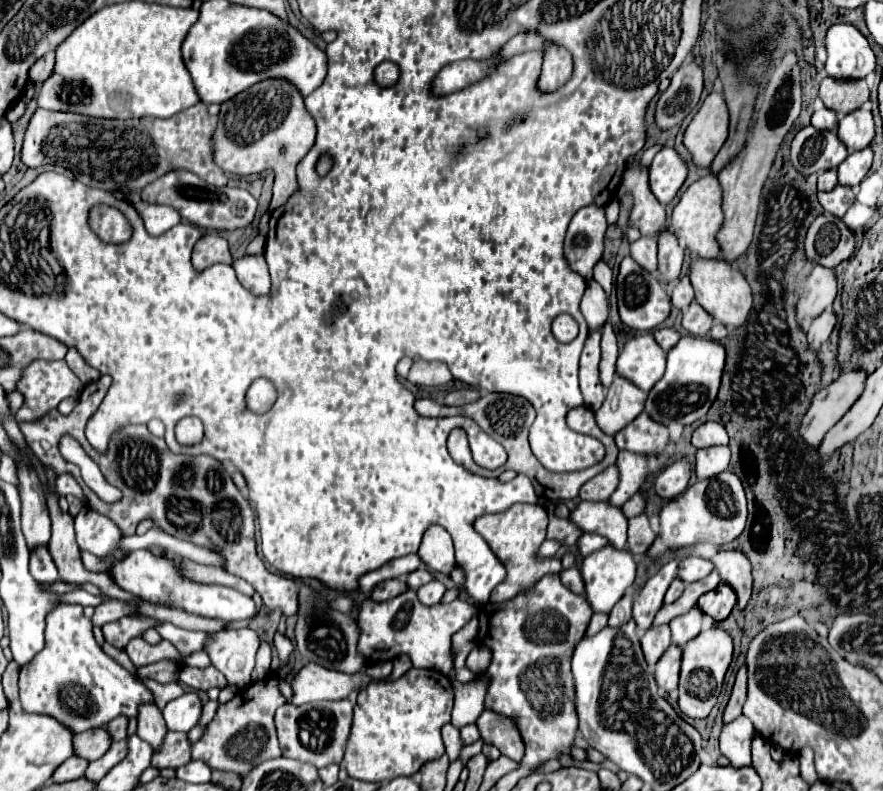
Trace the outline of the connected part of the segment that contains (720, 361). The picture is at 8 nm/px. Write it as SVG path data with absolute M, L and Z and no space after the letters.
M683 335L681 341L667 351L667 371L663 379L651 389L645 411L663 425L669 425L673 419L683 417L695 409L701 409L701 415L705 415L717 399L725 357L725 347L721 343L707 337Z

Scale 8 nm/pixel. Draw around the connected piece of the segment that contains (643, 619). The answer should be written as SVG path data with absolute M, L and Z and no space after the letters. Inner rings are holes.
M669 561L643 585L632 606L633 621L637 623L639 629L647 631L651 627L655 613L661 609L665 591L675 577L677 577L677 561Z

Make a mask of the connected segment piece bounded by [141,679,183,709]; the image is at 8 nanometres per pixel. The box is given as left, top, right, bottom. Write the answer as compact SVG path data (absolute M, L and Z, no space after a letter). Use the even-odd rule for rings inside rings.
M141 679L141 681L145 681L145 687L149 687L149 691L153 691L155 705L157 705L159 709L163 709L171 699L175 699L175 697L179 697L179 695L183 693L183 689L181 689L179 683L161 685L161 683L153 681L153 679Z

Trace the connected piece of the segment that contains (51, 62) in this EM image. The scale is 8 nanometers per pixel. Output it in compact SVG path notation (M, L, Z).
M49 51L49 55L43 55L43 57L29 69L31 81L45 81L45 79L51 75L53 67L55 67L55 53Z

